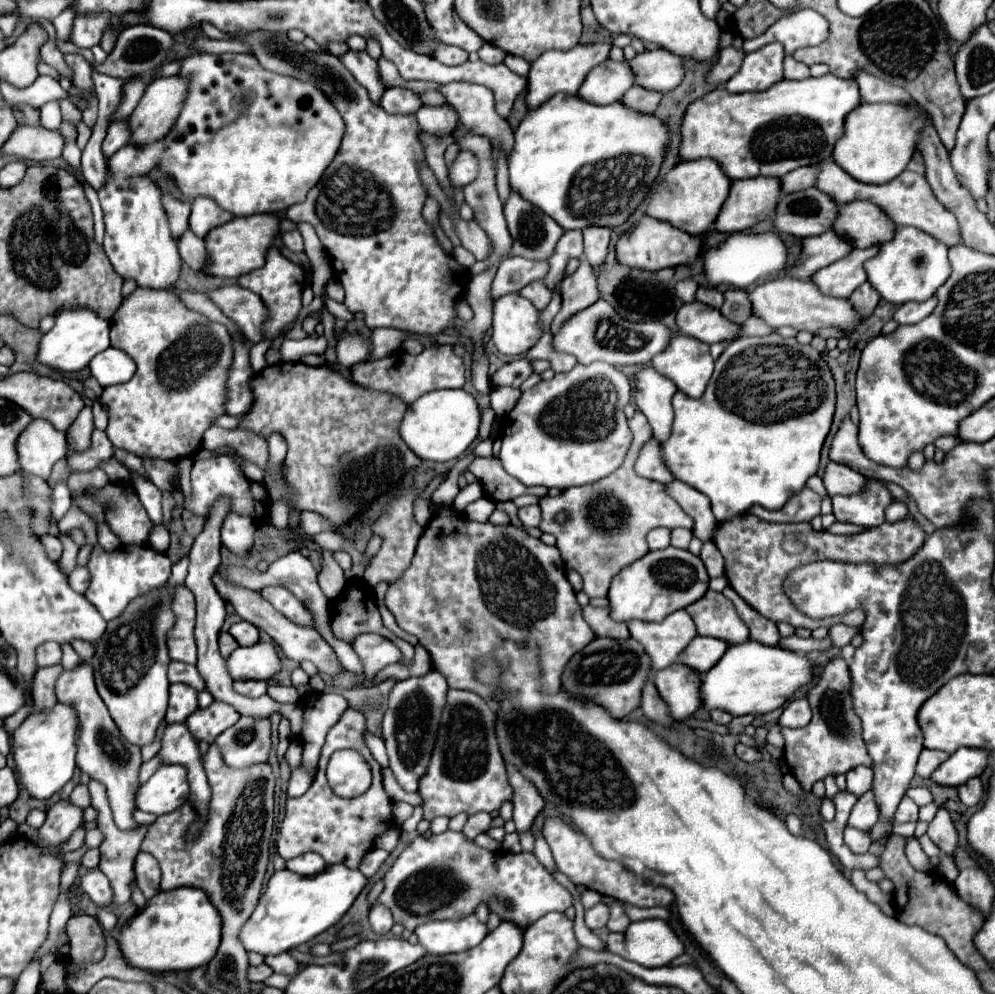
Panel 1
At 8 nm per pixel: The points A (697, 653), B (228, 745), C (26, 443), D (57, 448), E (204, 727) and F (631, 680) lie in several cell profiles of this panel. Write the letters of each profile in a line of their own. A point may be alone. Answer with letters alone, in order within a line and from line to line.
A
B
C D
E
F

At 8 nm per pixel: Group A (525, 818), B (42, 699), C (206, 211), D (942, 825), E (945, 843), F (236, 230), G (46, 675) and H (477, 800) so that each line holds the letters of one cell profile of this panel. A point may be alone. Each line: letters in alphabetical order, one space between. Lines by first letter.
A
B G
C
D E
F
H

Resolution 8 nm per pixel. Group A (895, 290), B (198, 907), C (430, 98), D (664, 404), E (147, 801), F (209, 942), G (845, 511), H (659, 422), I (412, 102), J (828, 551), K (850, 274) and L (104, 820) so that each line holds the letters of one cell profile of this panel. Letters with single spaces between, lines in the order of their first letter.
A
B F
C
D H
E
G
I
J
K
L

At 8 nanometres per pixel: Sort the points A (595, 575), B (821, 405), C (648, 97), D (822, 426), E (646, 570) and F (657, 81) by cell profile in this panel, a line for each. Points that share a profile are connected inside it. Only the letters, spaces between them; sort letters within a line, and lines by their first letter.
A
B D
C
E
F

